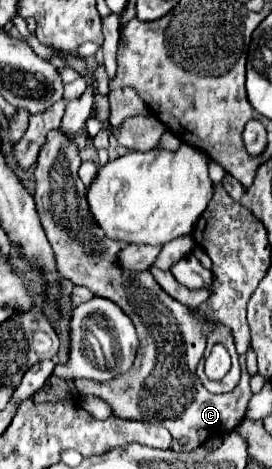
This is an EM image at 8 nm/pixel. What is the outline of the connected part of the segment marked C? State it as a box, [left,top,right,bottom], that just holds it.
[35,128,253,452]

